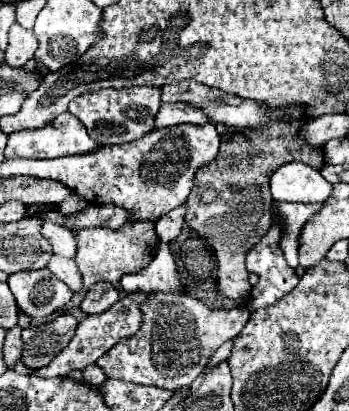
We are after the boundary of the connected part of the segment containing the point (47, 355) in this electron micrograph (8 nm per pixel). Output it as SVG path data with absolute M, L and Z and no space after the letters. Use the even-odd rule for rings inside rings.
M62 314L48 324L22 330L24 366L32 370L46 366L64 346L68 346L76 326L78 326L78 320L74 316Z

